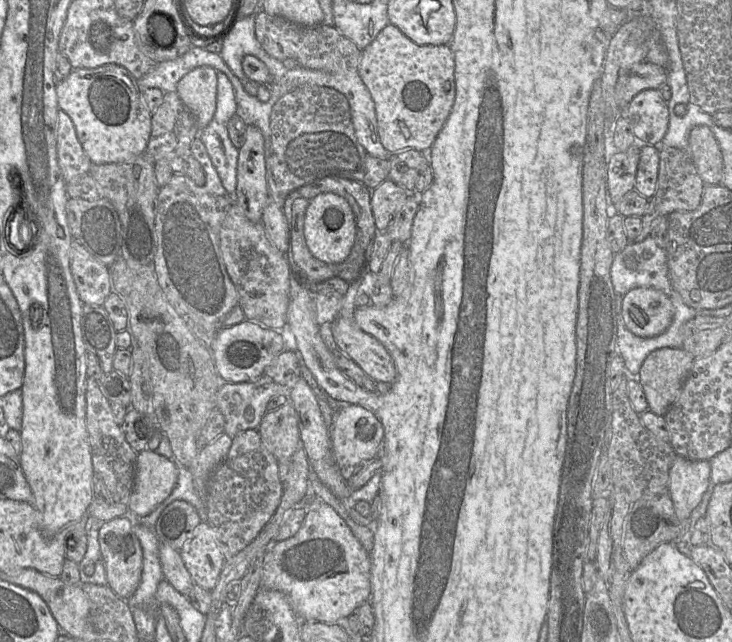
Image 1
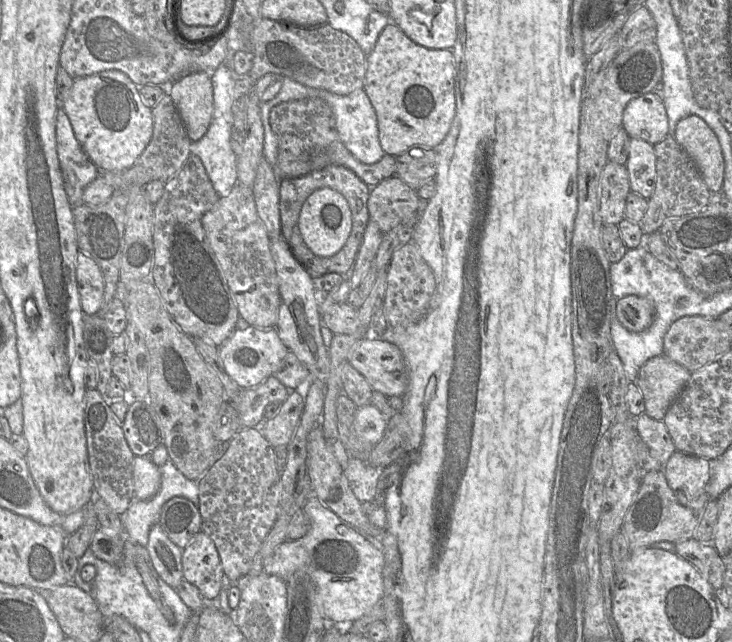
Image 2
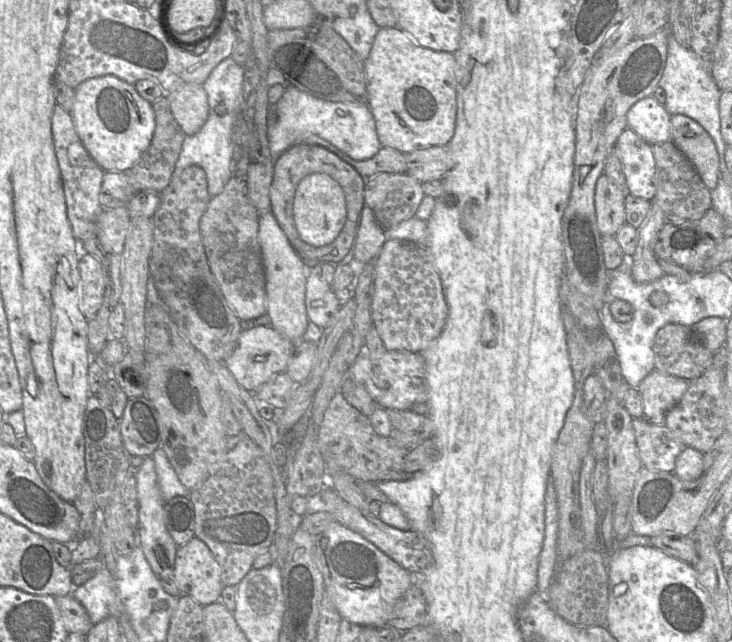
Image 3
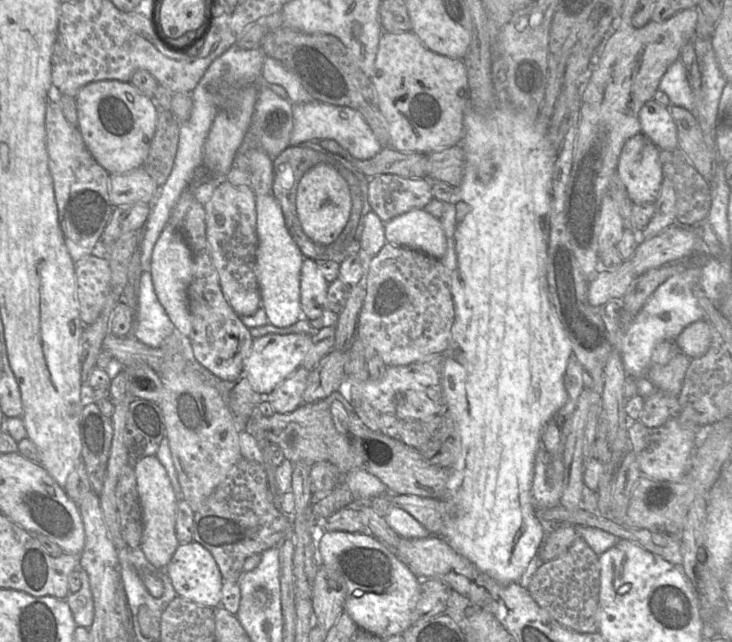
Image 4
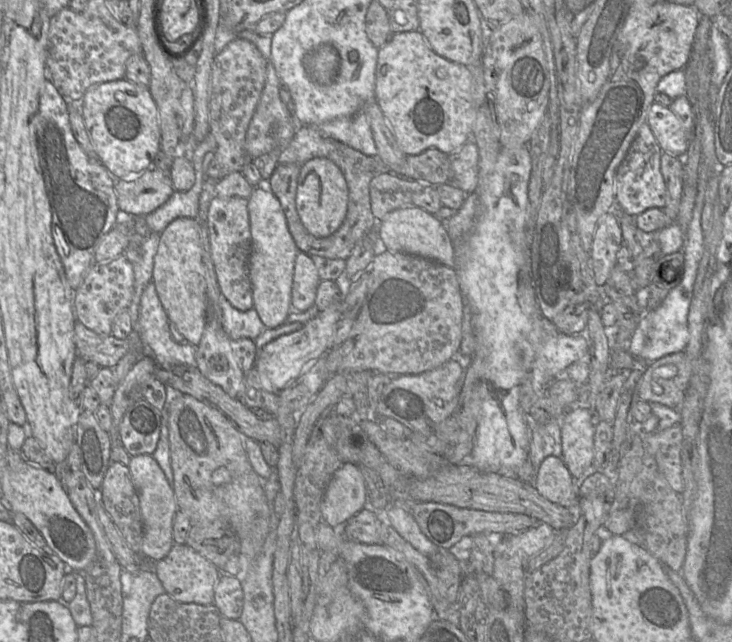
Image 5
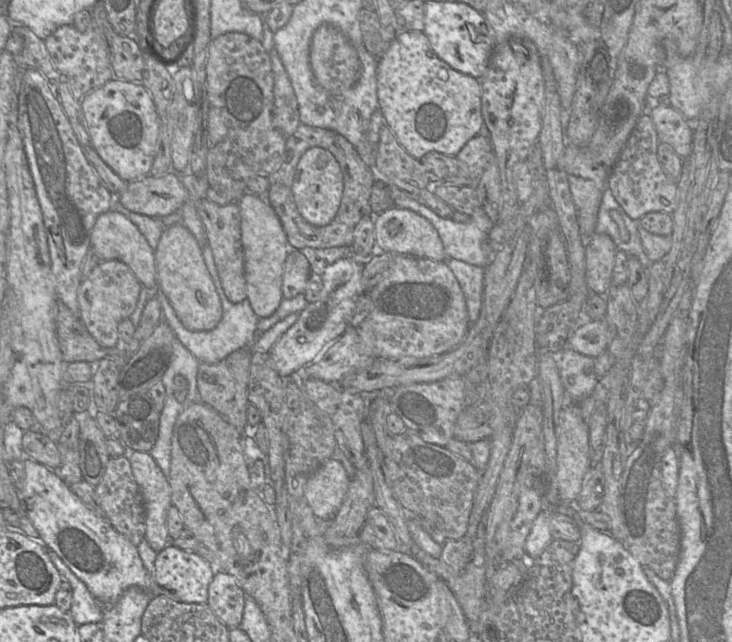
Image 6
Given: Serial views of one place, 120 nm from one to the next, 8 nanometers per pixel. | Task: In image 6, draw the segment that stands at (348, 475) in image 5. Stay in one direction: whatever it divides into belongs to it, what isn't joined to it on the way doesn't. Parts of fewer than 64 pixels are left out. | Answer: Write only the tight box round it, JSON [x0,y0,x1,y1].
[304,459,350,521]

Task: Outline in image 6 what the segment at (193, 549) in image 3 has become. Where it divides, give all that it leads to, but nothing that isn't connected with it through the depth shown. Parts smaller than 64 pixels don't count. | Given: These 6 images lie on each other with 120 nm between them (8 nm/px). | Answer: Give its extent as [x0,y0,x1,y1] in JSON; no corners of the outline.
[153,543,214,603]

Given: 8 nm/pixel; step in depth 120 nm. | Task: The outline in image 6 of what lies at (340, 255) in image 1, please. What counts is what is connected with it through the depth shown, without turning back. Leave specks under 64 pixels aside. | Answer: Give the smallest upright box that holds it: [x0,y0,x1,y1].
[291,147,343,226]

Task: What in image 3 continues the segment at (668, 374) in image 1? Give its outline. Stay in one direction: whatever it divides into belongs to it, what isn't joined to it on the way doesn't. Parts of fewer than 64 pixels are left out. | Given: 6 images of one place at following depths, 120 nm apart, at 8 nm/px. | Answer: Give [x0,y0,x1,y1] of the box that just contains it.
[637,371,689,425]

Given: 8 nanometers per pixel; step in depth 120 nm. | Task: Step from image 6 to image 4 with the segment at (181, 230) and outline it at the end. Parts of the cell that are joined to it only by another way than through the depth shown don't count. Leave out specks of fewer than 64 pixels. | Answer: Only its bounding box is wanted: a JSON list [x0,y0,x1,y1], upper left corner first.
[151,223,192,337]

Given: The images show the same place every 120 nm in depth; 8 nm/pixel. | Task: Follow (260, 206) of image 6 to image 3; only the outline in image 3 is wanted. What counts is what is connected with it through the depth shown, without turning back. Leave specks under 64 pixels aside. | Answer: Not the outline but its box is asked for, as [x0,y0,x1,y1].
[258,211,312,343]

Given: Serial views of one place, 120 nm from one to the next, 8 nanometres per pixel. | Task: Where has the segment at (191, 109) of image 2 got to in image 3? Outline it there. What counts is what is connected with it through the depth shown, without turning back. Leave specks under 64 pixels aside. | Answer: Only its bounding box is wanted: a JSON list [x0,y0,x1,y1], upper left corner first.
[166,83,208,135]

